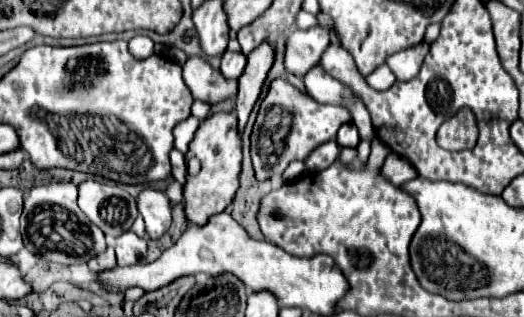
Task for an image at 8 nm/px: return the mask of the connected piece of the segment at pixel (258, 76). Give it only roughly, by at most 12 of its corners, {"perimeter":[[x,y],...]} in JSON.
{"perimeter":[[271,43],[247,57],[239,79],[235,117],[243,131],[273,63]]}

